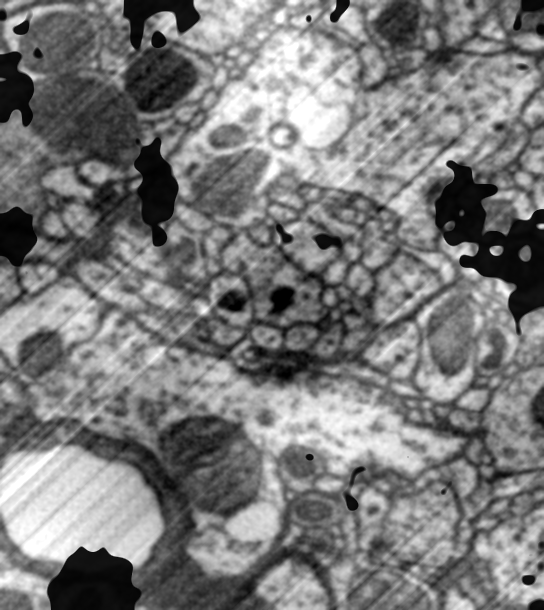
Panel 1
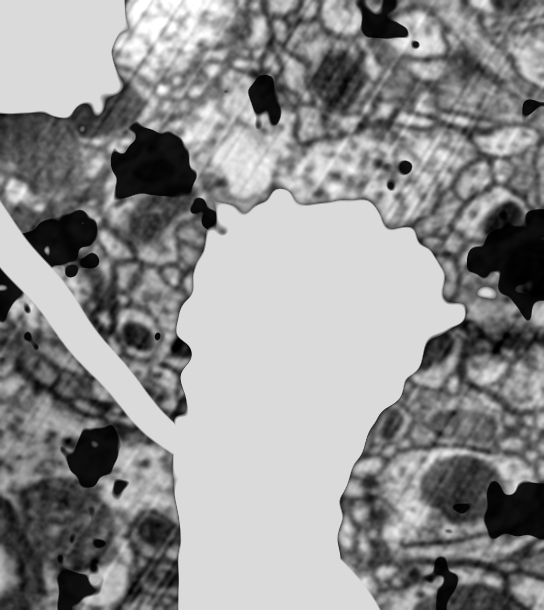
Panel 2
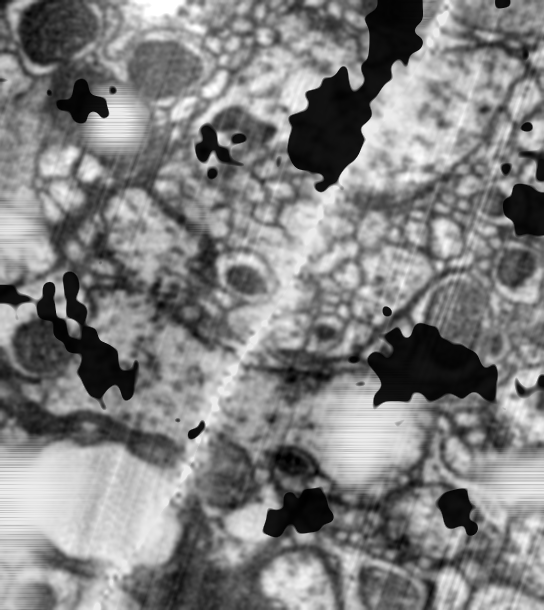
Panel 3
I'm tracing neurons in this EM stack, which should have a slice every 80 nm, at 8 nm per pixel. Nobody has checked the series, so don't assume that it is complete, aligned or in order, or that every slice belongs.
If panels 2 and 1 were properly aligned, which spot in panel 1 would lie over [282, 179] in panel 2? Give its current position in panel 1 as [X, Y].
[357, 124]

